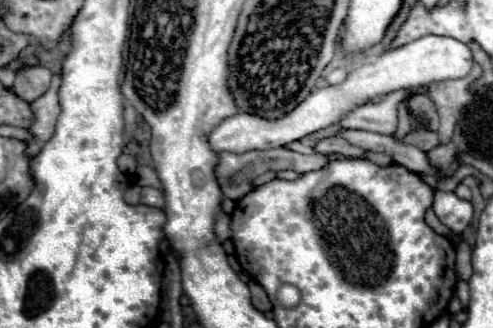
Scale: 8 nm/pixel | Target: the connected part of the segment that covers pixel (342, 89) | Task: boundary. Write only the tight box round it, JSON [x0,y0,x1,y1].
[210,34,474,154]

